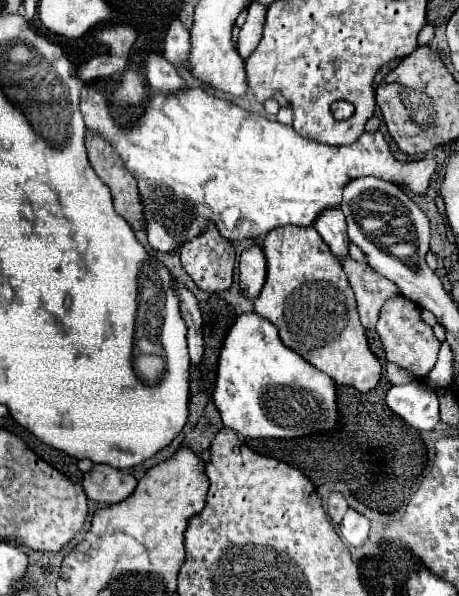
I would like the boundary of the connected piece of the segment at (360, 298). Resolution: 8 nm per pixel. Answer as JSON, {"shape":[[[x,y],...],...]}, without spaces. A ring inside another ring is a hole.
{"shape":[[[344,259],[342,267],[348,275],[348,281],[354,289],[360,321],[366,329],[374,329],[382,305],[396,295],[402,295],[398,285],[390,283],[384,275],[378,275],[372,267],[364,263],[356,263],[354,259]]]}

